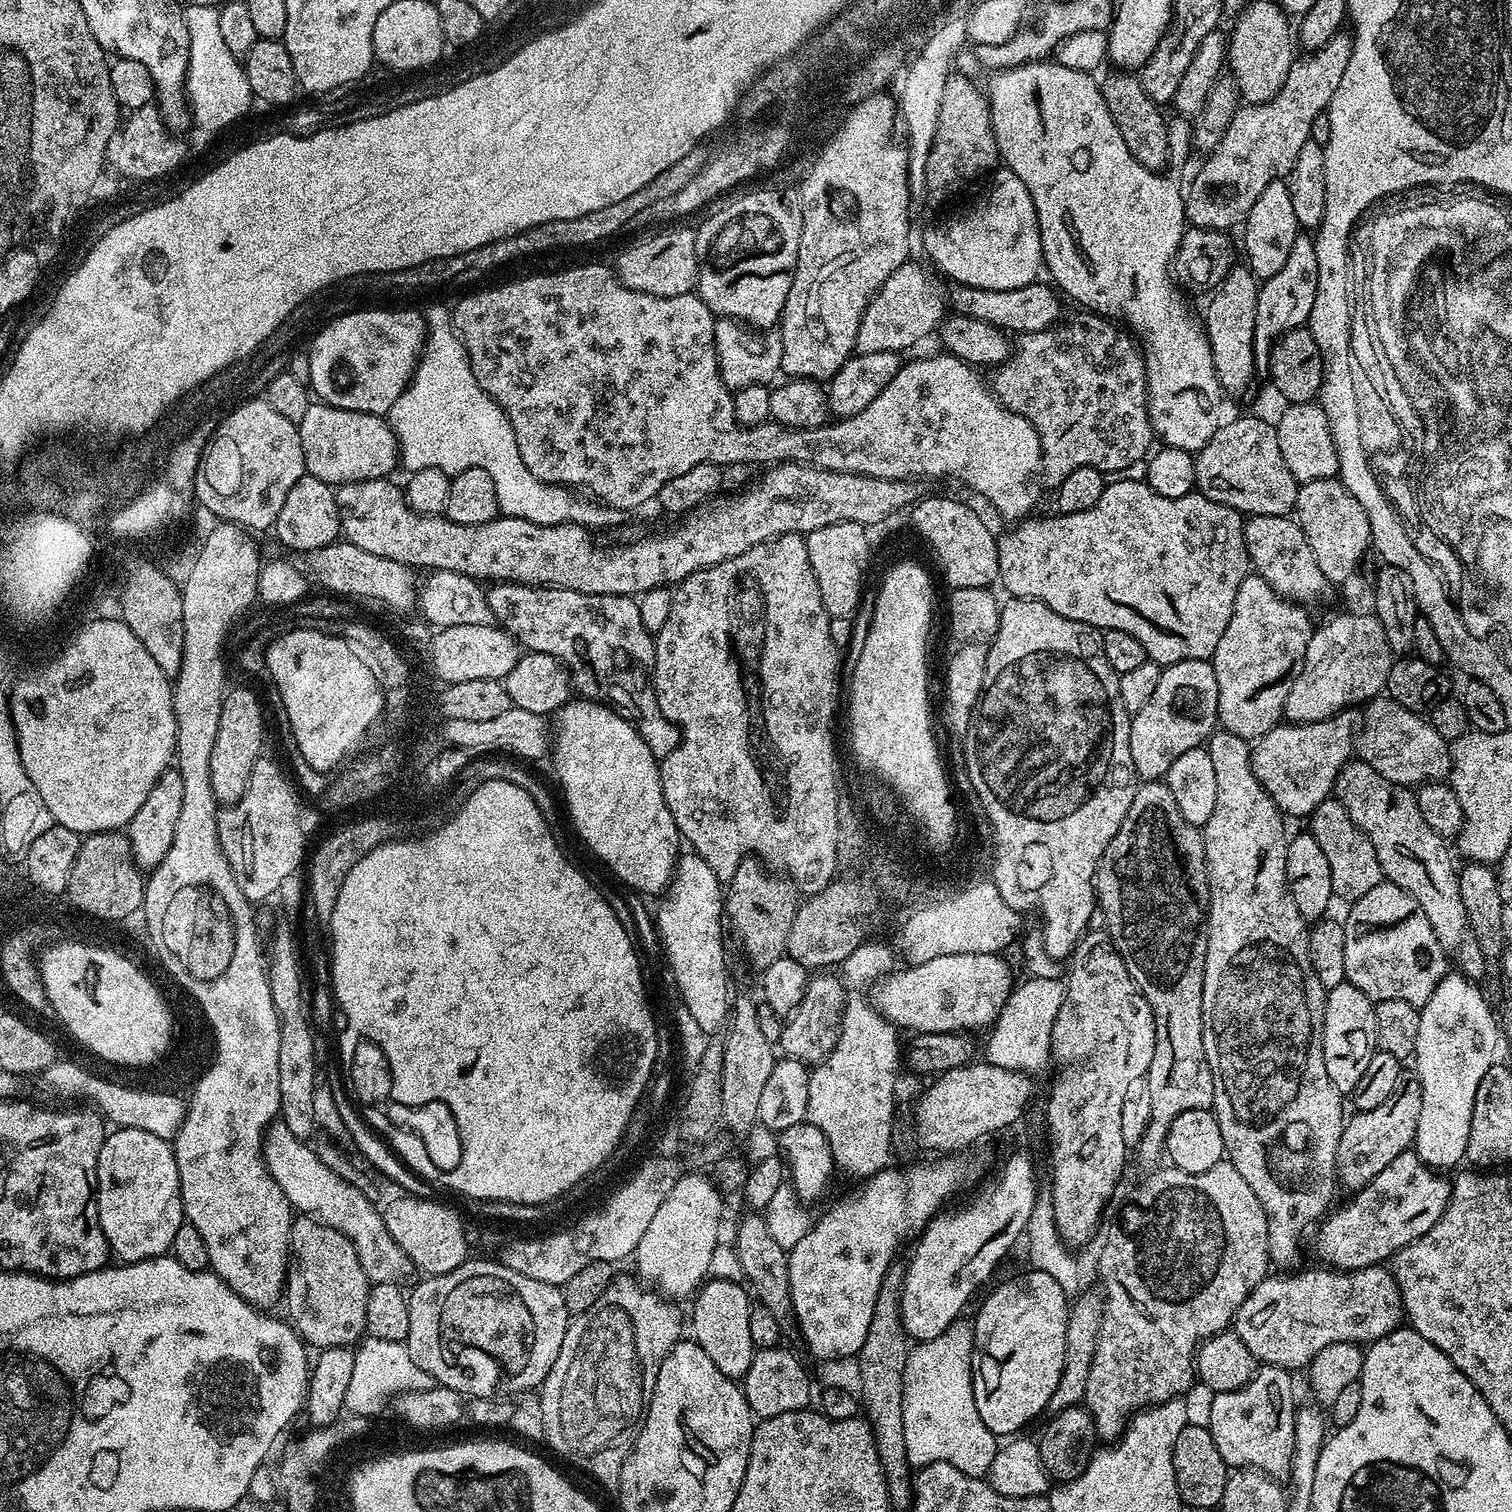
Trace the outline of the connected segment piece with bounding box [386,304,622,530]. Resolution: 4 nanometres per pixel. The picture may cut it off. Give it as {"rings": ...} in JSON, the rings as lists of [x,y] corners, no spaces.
{"rings":[[[432,304],[423,317],[426,335],[420,361],[416,363],[412,381],[386,414],[388,425],[400,444],[399,463],[403,467],[405,464],[409,473],[427,468],[437,468],[449,474],[467,468],[486,470],[494,481],[501,513],[526,522],[583,524],[589,530],[596,530],[599,524],[618,523],[621,509],[609,508],[595,499],[585,498],[567,486],[542,482],[526,470],[526,462],[522,462],[518,454],[518,442],[508,416],[474,378],[470,358],[460,335],[452,326],[449,305]]]}

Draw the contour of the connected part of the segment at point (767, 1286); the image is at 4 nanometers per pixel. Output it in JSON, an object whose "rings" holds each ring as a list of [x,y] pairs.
{"rings":[[[752,1210],[740,1220],[740,1225],[736,1228],[736,1242],[734,1241],[734,1249],[738,1258],[738,1266],[741,1267],[741,1274],[746,1281],[747,1287],[750,1289],[751,1295],[754,1297],[755,1303],[766,1306],[766,1310],[770,1310],[770,1314],[774,1314],[774,1318],[778,1318],[781,1329],[788,1330],[793,1327],[794,1320],[792,1315],[792,1303],[790,1302],[790,1276],[788,1274],[788,1252],[784,1251],[782,1246],[778,1246],[770,1230],[767,1229],[767,1222],[759,1211]]]}

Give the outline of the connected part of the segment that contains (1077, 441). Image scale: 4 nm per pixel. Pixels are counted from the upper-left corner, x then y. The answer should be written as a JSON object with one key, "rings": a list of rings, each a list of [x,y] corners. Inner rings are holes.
{"rings":[[[1087,310],[1079,313],[1081,316],[1077,320],[1065,319],[1063,322],[1057,322],[1050,328],[1038,330],[1037,332],[1021,332],[1019,333],[1017,342],[1011,349],[1010,355],[1003,364],[995,369],[996,377],[990,380],[990,388],[998,397],[1000,403],[1009,408],[1010,411],[1016,412],[1022,418],[1032,421],[1034,430],[1040,439],[1040,467],[1039,471],[1044,472],[1044,480],[1049,484],[1049,489],[1054,490],[1062,482],[1062,478],[1066,478],[1066,474],[1070,474],[1070,470],[1078,470],[1082,466],[1090,466],[1096,468],[1099,472],[1105,474],[1124,474],[1127,468],[1132,468],[1136,463],[1143,461],[1145,457],[1153,451],[1154,433],[1152,431],[1152,423],[1148,417],[1148,379],[1146,378],[1146,370],[1144,369],[1144,353],[1141,345],[1127,331],[1119,332],[1115,328],[1111,319],[1103,316],[1097,316]]]}

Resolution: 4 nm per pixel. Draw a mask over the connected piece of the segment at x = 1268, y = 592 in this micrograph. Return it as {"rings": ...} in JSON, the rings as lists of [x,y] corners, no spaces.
{"rings":[[[1248,575],[1242,586],[1238,586],[1238,598],[1234,598],[1234,614],[1230,618],[1230,626],[1226,626],[1222,638],[1218,638],[1218,646],[1211,658],[1214,674],[1218,678],[1218,724],[1223,731],[1255,742],[1281,723],[1286,694],[1290,694],[1290,686],[1302,670],[1306,646],[1314,631],[1314,624],[1308,621],[1304,612],[1307,611],[1301,605],[1285,596],[1279,596],[1258,575]]]}

